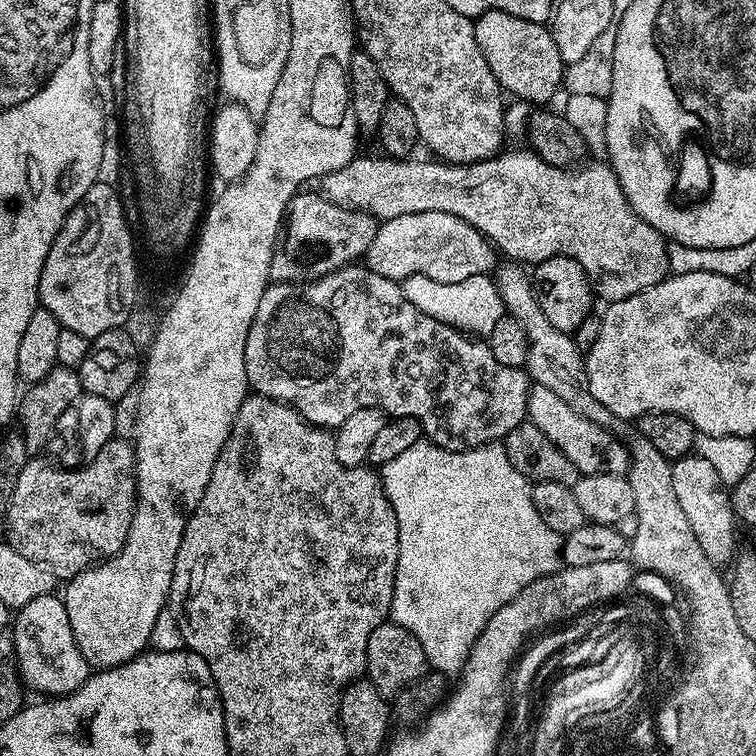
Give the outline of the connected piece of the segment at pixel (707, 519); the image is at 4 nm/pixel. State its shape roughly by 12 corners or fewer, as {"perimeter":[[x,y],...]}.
{"perimeter":[[671,461],[674,494],[713,565],[733,555],[738,521],[718,473]]}

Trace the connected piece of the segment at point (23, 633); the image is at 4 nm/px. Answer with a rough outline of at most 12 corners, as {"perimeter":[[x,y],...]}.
{"perimeter":[[59,595],[10,624],[25,689],[68,696],[90,669]]}

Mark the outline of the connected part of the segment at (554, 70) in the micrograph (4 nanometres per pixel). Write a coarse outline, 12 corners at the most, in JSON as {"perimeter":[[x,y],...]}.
{"perimeter":[[483,12],[478,46],[505,93],[544,106],[566,65],[545,25]]}

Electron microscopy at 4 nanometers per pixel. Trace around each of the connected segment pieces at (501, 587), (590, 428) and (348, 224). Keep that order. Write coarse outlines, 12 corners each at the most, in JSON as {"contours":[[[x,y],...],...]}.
{"contours":[[[422,438],[379,469],[391,623],[458,674],[562,567],[503,443]],[[529,387],[527,419],[581,476],[623,476],[628,445]],[[301,191],[270,277],[303,284],[367,255],[378,227]]]}

